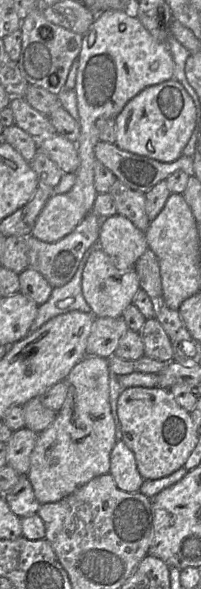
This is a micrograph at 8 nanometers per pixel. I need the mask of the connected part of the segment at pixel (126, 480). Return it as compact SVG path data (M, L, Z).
M117 441L110 455L110 471L117 487L125 492L138 492L144 482L141 477L134 453L124 441Z

